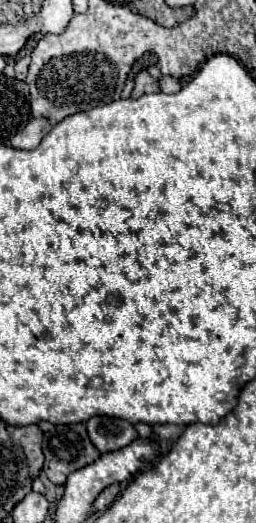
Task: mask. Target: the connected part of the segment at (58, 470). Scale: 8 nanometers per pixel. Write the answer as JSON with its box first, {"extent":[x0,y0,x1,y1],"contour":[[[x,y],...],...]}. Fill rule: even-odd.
{"extent":[44,423,100,484],"contour":[[[84,423],[56,426],[44,434],[44,472],[50,482],[64,484],[68,474],[92,464],[100,452],[90,442]]]}

